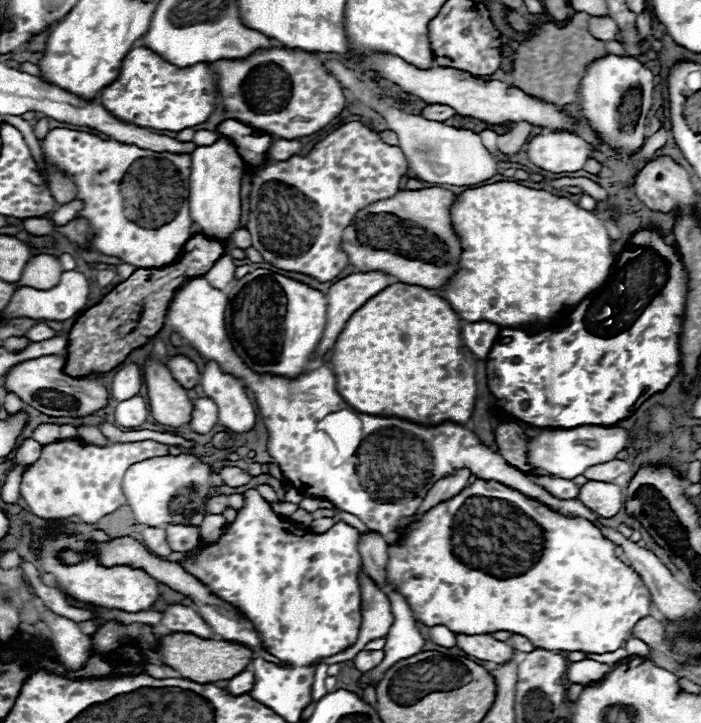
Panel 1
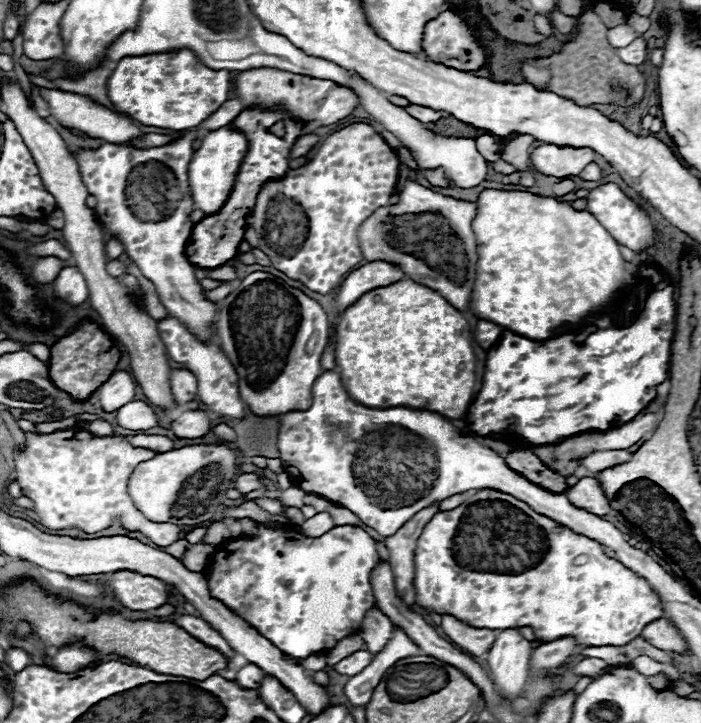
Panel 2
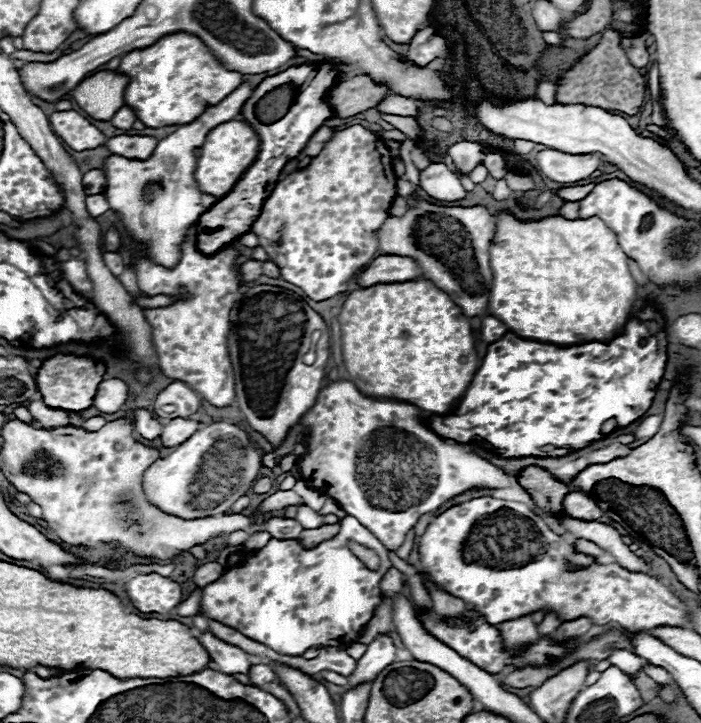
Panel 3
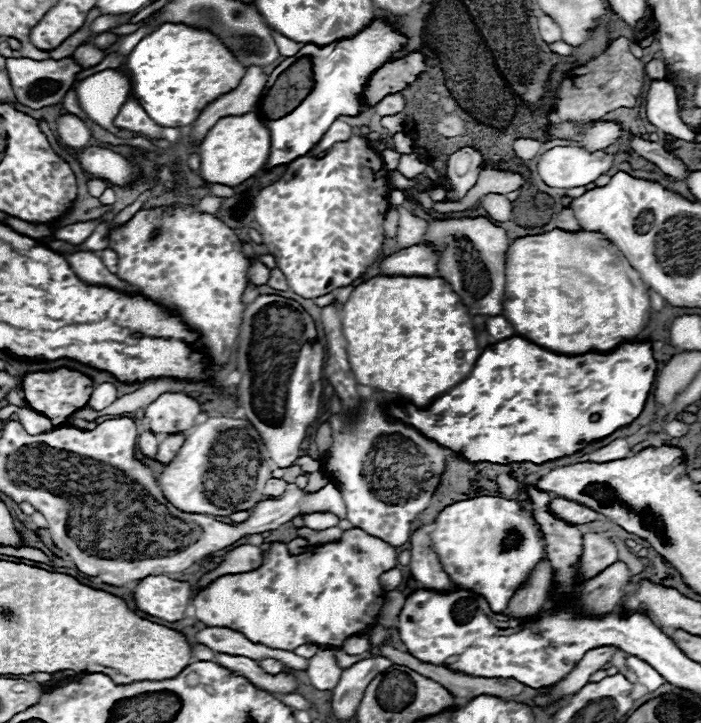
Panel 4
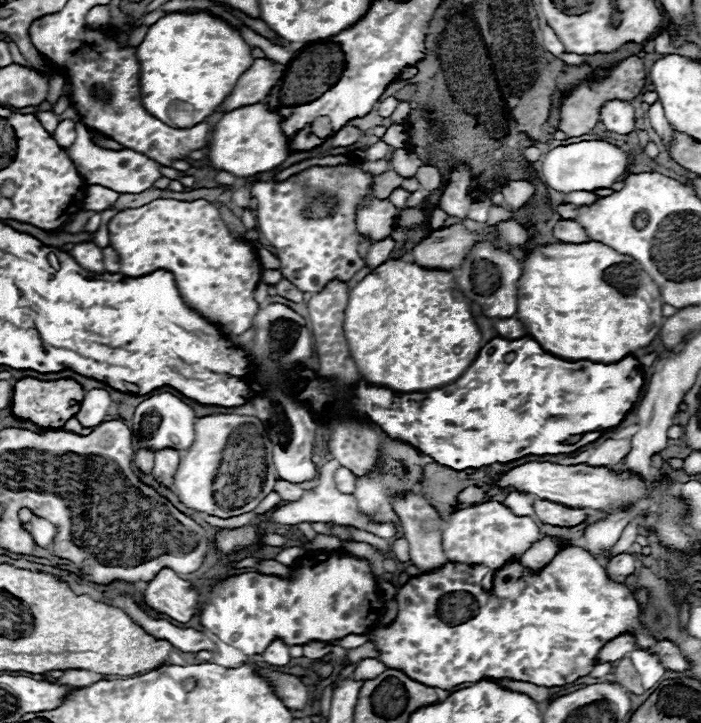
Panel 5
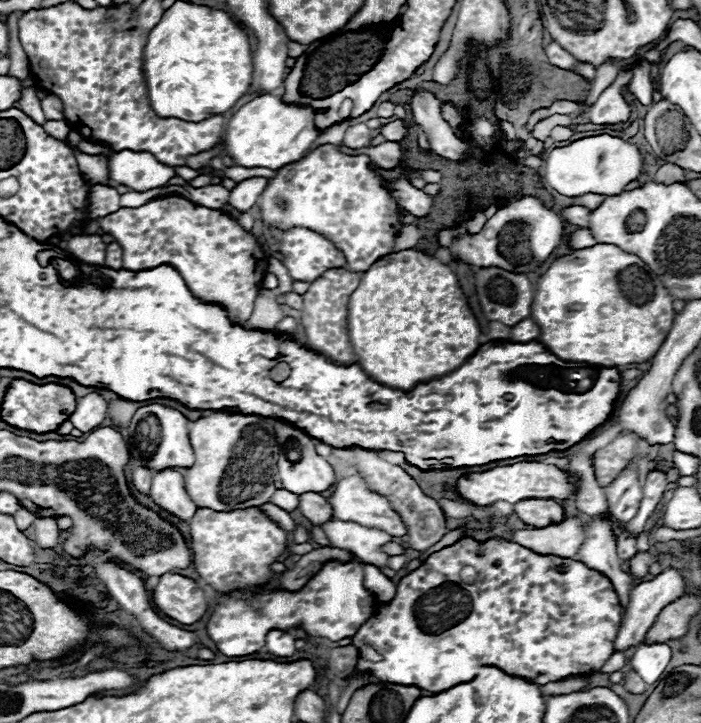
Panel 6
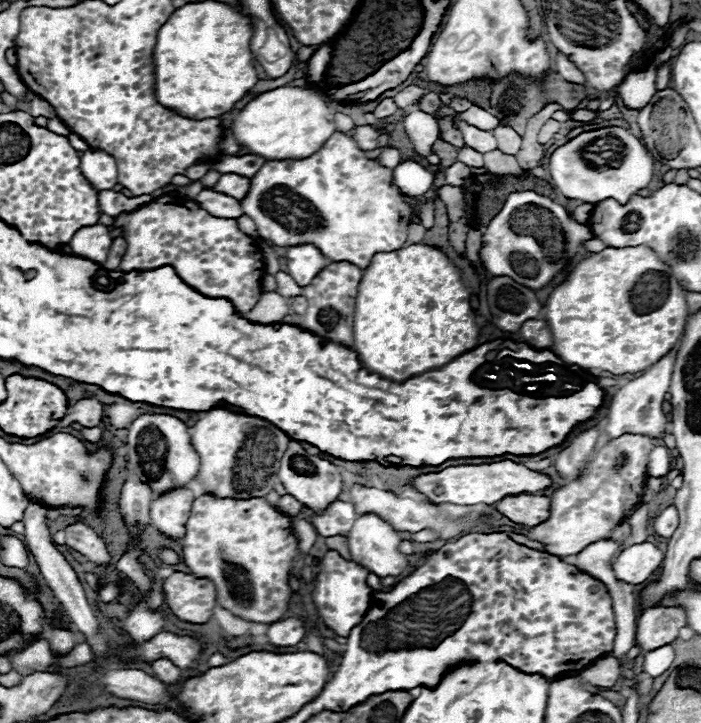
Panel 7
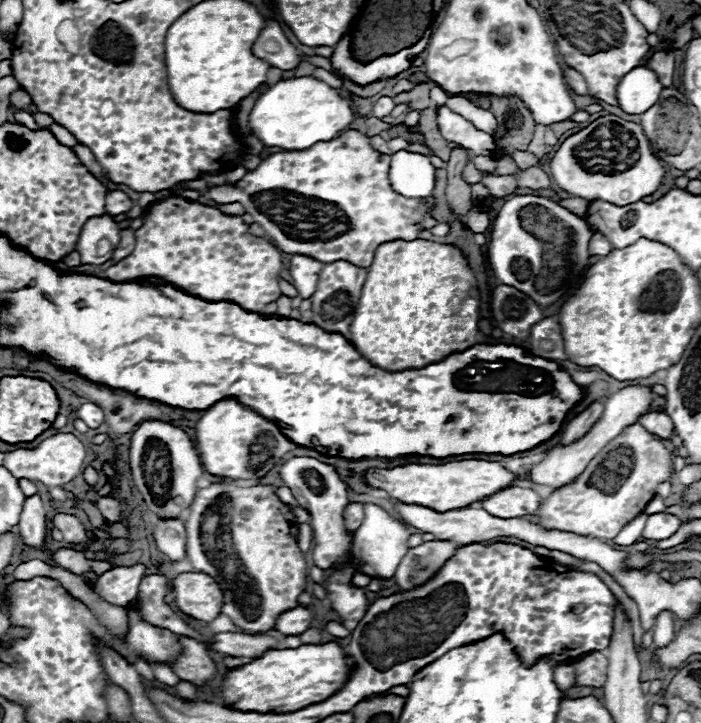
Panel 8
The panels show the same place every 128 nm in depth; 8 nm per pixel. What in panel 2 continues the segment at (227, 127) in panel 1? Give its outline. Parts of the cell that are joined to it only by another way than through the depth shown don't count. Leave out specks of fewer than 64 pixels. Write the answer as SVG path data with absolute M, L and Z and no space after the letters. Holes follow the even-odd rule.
M254 107L245 109L244 112L240 112L234 118L232 126L248 138L248 152L246 152L246 158L244 158L244 166L240 166L234 190L232 190L226 206L218 214L198 222L192 230L190 242L186 246L186 256L188 256L188 262L192 266L196 266L196 268L218 268L218 266L226 264L228 260L232 260L238 254L238 244L244 240L246 216L254 208L254 200L256 200L256 194L258 194L260 186L266 180L280 178L280 176L286 174L290 146L296 142L296 138L300 136L300 130L304 128L302 122L286 120L286 126L276 136L274 134L274 124L278 124L284 116L285 112L283 110L269 114L269 112Z

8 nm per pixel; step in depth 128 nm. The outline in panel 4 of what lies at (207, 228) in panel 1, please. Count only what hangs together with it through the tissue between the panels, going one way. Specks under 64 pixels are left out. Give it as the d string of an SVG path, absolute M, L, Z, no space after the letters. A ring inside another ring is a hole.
M256 112L222 118L210 128L204 142L200 144L200 176L208 184L224 184L230 188L238 186L244 180L262 172L268 152L270 132L266 130Z

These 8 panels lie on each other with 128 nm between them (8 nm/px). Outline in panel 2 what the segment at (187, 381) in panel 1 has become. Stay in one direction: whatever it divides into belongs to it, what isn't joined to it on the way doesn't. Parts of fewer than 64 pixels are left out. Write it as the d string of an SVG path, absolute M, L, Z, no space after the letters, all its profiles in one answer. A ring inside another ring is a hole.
M186 368L172 370L170 386L178 404L186 404L196 398L196 376Z

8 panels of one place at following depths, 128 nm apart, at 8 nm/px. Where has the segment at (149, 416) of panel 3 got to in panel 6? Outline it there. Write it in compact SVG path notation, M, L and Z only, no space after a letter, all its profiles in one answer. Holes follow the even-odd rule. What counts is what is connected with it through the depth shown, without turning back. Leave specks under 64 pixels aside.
M138 466L132 474L132 482L134 482L134 490L148 494L152 484L152 470L148 470L146 466Z

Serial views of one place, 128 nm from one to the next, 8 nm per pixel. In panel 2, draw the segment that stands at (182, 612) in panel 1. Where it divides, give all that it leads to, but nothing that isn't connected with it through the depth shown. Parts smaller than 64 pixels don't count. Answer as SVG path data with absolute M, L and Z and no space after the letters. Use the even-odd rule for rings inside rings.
M180 616L174 620L174 624L178 624L180 628L184 628L188 634L192 634L194 638L198 638L200 642L204 642L206 646L212 646L216 650L220 650L222 654L226 654L226 658L234 656L234 650L228 646L228 642L202 618L198 616Z

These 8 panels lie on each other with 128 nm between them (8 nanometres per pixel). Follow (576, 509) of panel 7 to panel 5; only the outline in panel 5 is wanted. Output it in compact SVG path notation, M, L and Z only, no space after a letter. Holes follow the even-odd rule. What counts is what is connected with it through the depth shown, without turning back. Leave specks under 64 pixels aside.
M610 438L606 442L602 442L598 448L594 448L594 452L588 456L588 464L590 466L610 466L616 468L624 456L630 452L630 440L616 440ZM542 536L524 556L522 556L522 566L532 570L532 572L538 572L542 570L552 558L554 554L558 552L558 542L550 536Z

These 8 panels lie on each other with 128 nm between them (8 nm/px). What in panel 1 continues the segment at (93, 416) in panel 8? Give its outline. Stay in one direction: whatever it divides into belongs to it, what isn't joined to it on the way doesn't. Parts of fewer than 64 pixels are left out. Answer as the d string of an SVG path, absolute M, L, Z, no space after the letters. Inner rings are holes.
M132 362L132 364L120 366L112 378L112 398L116 402L132 398L138 394L142 384L144 384L144 378L142 378L142 370L138 364Z

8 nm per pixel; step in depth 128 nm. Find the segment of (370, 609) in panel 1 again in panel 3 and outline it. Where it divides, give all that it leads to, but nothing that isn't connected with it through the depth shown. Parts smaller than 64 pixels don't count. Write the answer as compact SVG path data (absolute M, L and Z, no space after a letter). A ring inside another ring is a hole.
M388 632L376 636L368 644L364 656L358 660L358 670L354 670L352 676L348 676L350 678L348 686L354 686L354 682L374 680L380 670L384 670L388 664L394 662L394 652L396 652L396 646L394 646L392 638L388 636Z

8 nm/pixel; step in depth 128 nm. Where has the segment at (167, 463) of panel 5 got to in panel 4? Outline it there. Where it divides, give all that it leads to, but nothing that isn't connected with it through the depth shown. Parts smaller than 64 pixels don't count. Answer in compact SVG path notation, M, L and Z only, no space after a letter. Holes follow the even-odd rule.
M176 432L176 434L164 436L164 440L162 440L160 446L158 446L156 460L162 462L162 464L170 462L170 460L174 458L174 454L178 454L178 450L180 450L180 446L182 446L182 442L184 442L184 436L186 436L186 432Z

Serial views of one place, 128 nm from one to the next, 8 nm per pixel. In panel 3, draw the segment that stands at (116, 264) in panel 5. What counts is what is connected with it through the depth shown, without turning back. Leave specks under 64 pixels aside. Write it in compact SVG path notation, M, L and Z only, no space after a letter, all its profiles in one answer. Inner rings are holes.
M104 252L104 264L110 268L112 274L120 276L124 270L126 270L126 264L124 264L124 258L118 254L118 252Z

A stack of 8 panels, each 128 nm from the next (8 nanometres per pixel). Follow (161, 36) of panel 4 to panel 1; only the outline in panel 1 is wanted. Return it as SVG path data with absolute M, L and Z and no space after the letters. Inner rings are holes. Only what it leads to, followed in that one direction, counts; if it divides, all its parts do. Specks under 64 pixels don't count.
M136 46L122 62L122 74L100 94L100 104L118 120L140 128L180 132L208 120L214 112L214 74L206 64L178 68L146 46Z

